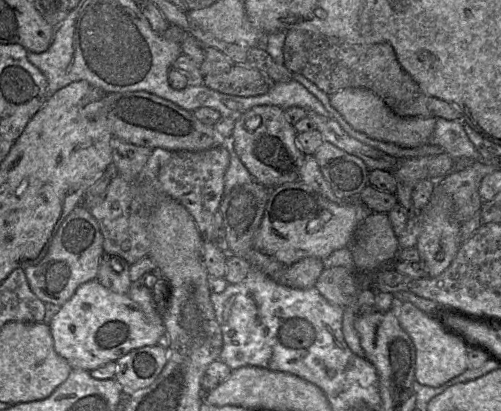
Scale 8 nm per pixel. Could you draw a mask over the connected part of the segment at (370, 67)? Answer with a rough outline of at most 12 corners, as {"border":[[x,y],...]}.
{"border":[[289,30],[284,65],[329,96],[364,88],[400,117],[458,120],[389,43]]}

